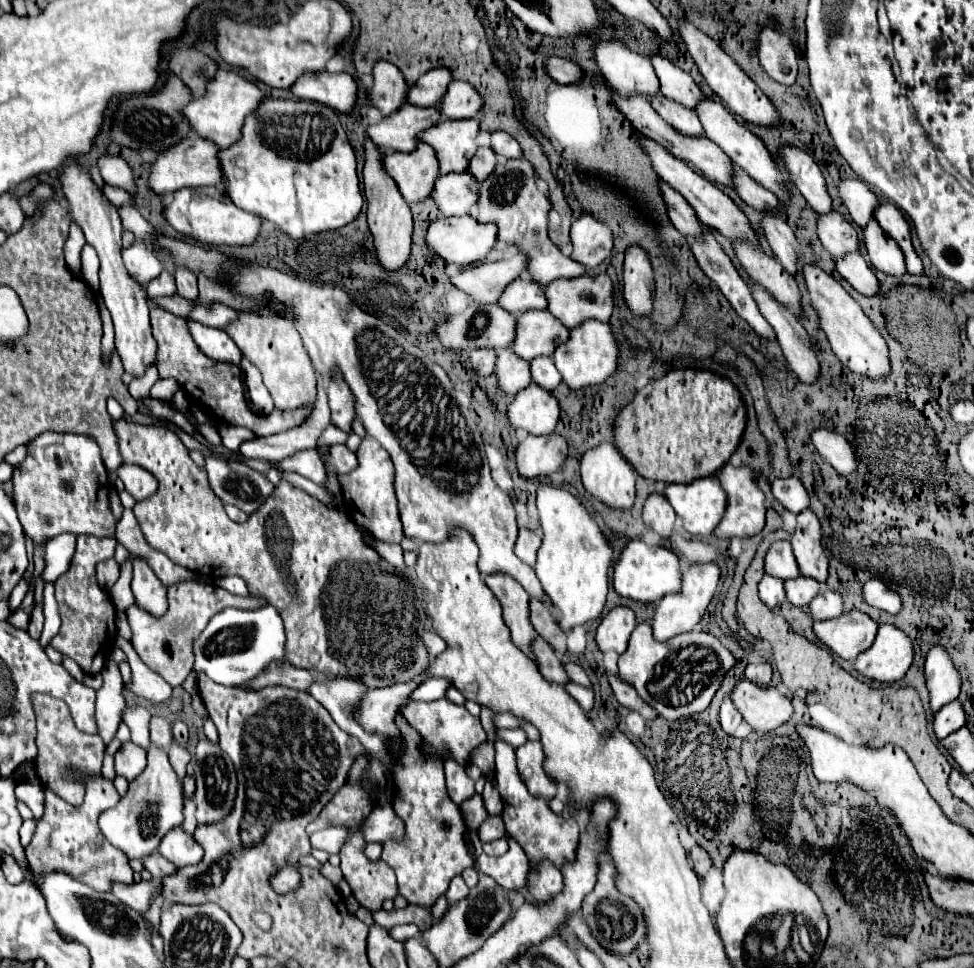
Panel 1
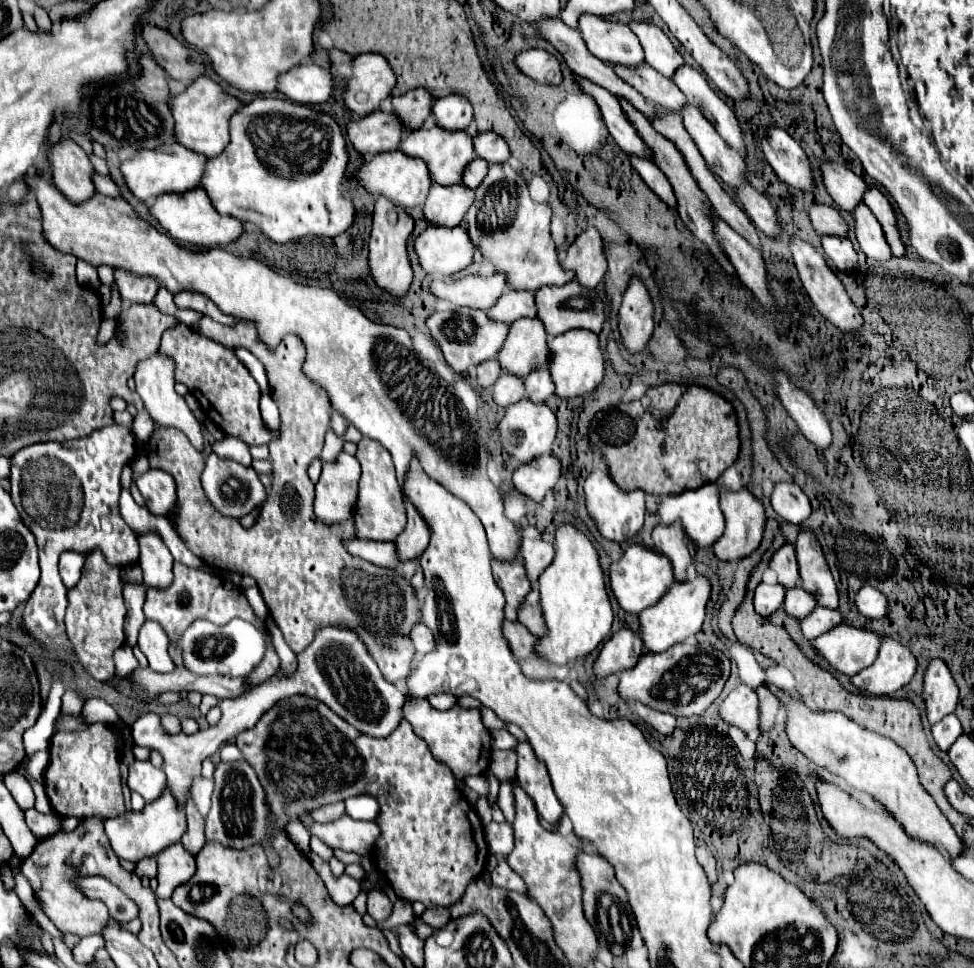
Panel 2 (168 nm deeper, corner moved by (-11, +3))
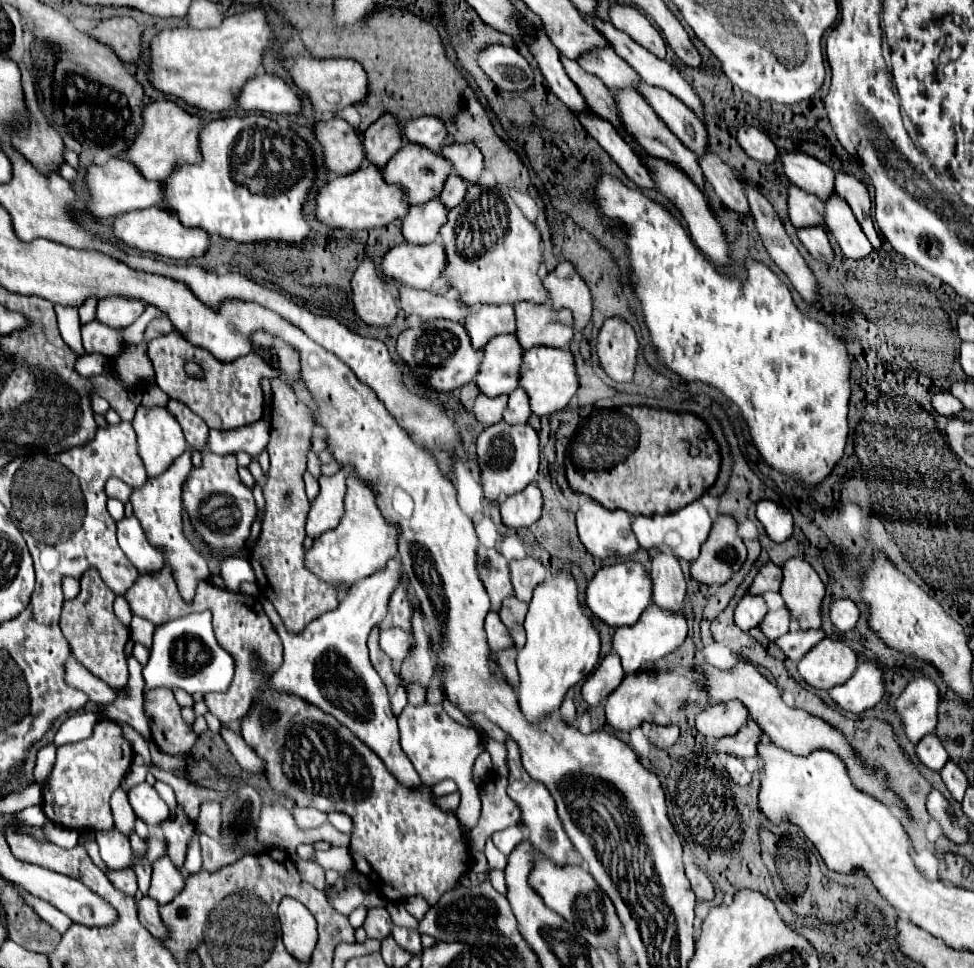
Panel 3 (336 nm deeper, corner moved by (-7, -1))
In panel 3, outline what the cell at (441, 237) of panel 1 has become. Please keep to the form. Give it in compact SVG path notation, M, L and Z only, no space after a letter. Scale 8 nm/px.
M401 243L389 249L381 261L385 279L399 281L413 289L431 289L433 281L441 277L445 269L445 251L441 243L409 245Z

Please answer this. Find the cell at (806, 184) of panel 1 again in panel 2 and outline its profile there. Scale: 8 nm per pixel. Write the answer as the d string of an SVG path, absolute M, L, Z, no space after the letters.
M769 129L761 149L765 153L765 159L777 173L777 177L801 191L813 191L815 189L815 177L813 177L813 167L803 151L801 143L793 139L787 131L783 129Z

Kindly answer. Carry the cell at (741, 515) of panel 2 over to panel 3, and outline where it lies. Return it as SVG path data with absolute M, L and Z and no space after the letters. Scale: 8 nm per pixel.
M719 515L703 543L701 555L691 561L689 577L703 585L723 585L741 569L745 557L747 549L737 537L735 519Z

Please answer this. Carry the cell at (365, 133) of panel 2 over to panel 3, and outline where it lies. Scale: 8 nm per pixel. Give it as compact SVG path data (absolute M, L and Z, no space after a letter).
M341 117L313 123L313 135L323 149L323 167L327 173L349 175L363 165L361 135Z

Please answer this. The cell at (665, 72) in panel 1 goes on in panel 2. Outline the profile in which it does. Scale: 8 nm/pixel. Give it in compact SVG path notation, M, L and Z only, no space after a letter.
M629 23L629 27L643 45L645 61L663 77L671 79L671 73L675 73L679 65L685 65L685 59L677 53L669 37L659 27L649 23Z

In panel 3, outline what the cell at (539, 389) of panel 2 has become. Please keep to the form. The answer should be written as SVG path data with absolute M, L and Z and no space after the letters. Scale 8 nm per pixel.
M515 389L509 393L509 405L507 411L503 413L503 421L509 421L509 425L517 425L517 423L527 423L531 415L529 403L527 403L527 395L523 389Z

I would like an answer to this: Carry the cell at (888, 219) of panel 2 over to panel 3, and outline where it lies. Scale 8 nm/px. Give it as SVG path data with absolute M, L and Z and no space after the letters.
M837 171L835 173L835 193L849 203L849 207L853 209L863 233L867 235L867 225L873 225L871 215L869 215L871 199L869 199L867 187L859 179L855 179L853 175Z

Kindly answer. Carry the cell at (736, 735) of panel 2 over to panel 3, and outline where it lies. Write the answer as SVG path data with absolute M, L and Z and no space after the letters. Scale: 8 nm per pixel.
M727 757L725 771L727 771L727 775L729 775L737 785L749 785L749 783L751 783L749 771L747 771L745 765L743 765L739 759L735 759L735 757Z

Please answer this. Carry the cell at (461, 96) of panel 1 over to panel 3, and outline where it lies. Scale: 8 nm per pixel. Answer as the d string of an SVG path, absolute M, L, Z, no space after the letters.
M421 117L405 123L401 127L401 135L409 143L423 145L425 149L433 149L433 153L439 153L443 141L447 139L447 129L437 117Z

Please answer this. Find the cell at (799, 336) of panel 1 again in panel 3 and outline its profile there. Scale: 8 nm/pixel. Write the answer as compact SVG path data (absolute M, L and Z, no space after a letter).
M645 153L645 155L641 155L641 163L645 165L645 169L649 169L649 175L651 175L653 183L655 183L655 189L657 189L659 193L663 193L663 195L681 211L681 215L685 217L693 243L695 243L709 259L713 259L715 263L727 265L727 263L729 263L729 243L727 243L725 233L723 233L723 229L719 227L717 219L713 217L711 209L707 207L705 195L699 191L699 187L683 173L683 169L679 169L679 167L677 167L675 163L671 163L671 161L663 161L663 159L659 159L659 157L651 157L651 155Z

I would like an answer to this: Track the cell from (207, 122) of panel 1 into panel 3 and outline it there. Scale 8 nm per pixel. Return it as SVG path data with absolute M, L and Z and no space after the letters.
M157 101L143 107L143 125L129 145L127 153L121 157L139 167L139 173L147 181L163 181L175 163L197 163L201 159L197 133L201 129L201 119L197 115L189 115L185 109L175 105L173 101Z

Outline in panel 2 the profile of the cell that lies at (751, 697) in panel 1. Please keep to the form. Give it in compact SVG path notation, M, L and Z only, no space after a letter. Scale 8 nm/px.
M739 685L719 707L723 721L741 727L745 733L759 729L759 697L753 687Z

